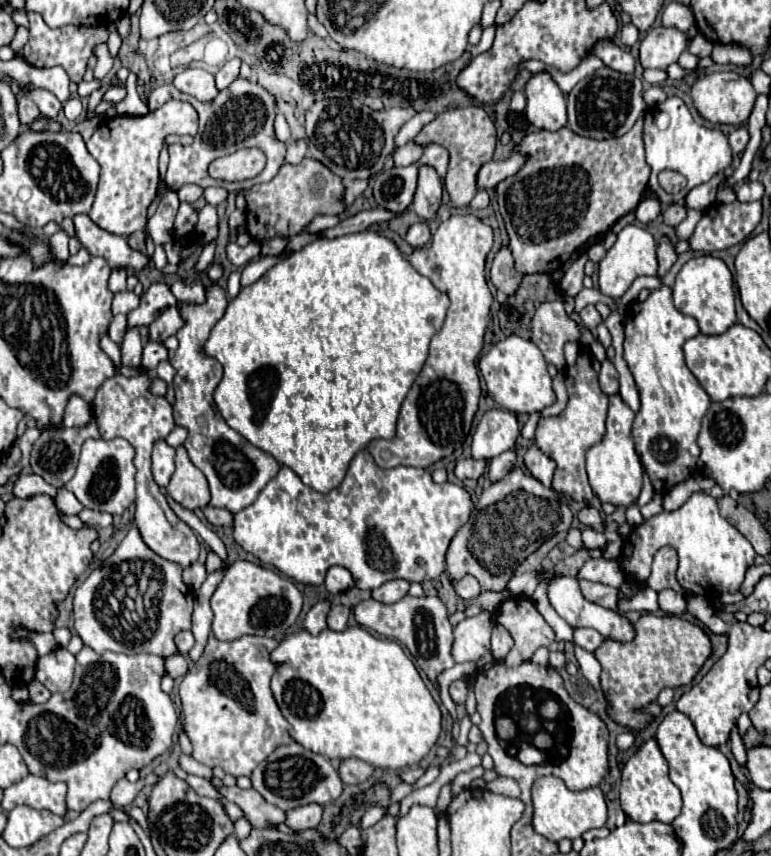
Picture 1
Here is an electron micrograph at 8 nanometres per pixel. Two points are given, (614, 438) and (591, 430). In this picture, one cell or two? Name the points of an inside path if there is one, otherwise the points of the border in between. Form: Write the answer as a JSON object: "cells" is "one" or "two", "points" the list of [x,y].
{"cells":"two","points":[[593,495],[587,475],[585,455],[592,446],[595,446],[602,440],[606,433],[605,423],[609,408],[609,397]]}

